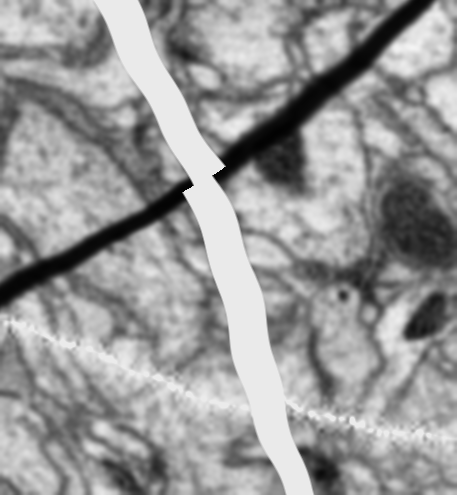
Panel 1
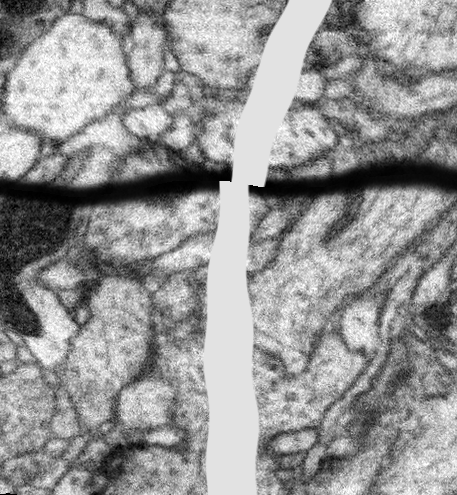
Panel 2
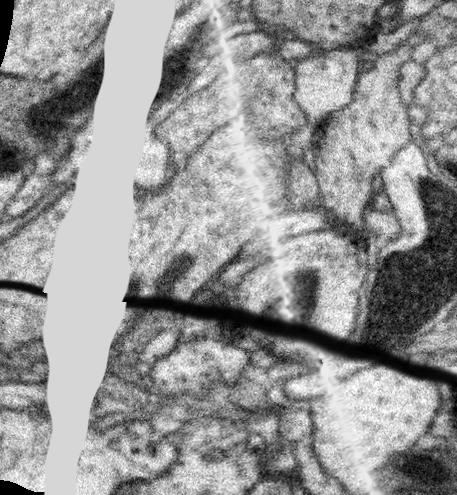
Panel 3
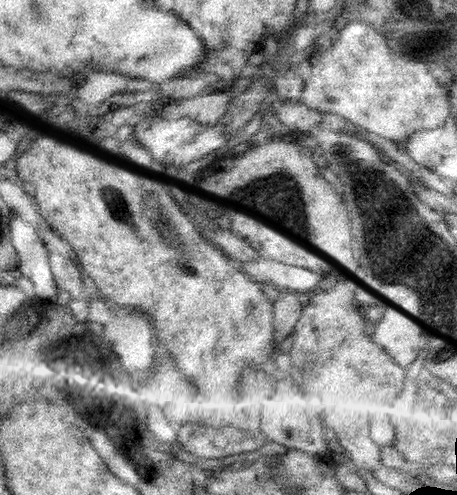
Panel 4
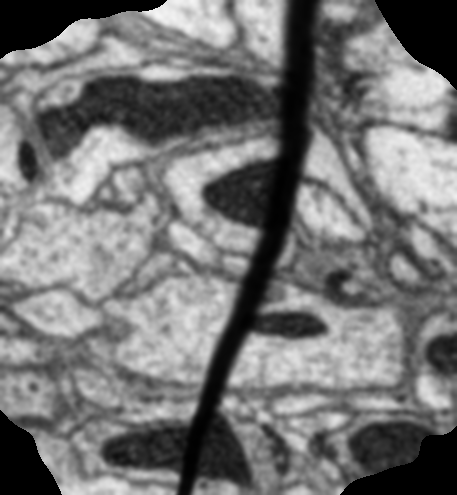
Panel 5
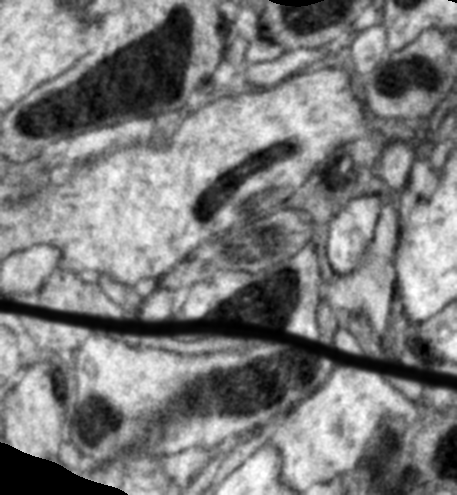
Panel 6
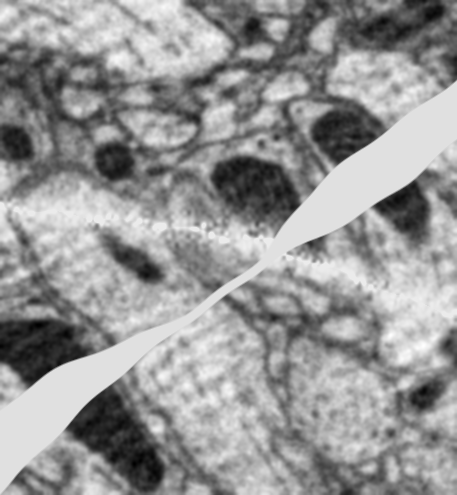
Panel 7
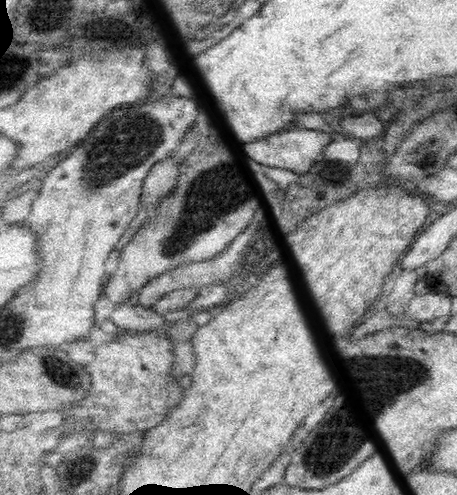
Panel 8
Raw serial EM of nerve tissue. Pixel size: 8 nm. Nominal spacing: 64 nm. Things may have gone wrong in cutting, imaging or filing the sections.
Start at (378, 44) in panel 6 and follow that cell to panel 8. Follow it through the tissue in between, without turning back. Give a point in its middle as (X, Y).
(452, 184)

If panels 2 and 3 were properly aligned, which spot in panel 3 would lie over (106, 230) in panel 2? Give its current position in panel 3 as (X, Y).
(350, 263)

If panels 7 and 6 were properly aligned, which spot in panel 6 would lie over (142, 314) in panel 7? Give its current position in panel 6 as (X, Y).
(171, 180)

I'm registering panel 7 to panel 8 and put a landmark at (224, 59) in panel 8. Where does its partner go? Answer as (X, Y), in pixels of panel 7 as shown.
(206, 36)

